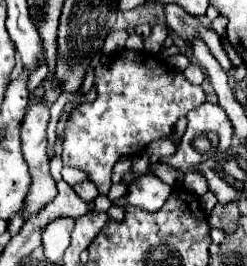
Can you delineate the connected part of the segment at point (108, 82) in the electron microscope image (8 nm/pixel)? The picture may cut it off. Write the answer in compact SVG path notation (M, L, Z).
M123 48L121 52L111 56L107 60L107 64L99 64L95 68L93 86L97 90L97 98L93 102L79 104L77 110L73 110L73 114L69 116L69 120L65 124L61 158L63 158L65 166L85 170L89 174L91 182L95 182L99 194L109 192L111 170L119 158L141 152L143 148L149 146L149 142L153 142L157 138L165 138L165 136L173 138L175 122L205 102L203 88L187 82L179 70L163 68L163 64L159 64L159 60L155 60L155 56L151 56L149 52L131 52L127 48Z

